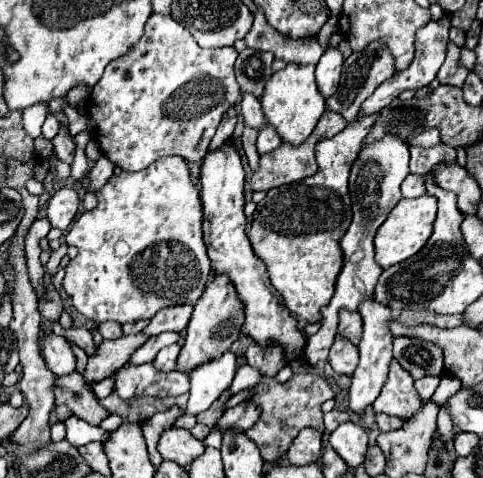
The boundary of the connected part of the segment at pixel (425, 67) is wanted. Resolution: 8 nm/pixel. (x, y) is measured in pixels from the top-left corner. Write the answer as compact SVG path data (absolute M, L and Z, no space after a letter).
M442 17L440 21L430 21L426 27L422 27L416 35L416 55L414 55L414 61L412 65L406 69L406 71L400 71L396 73L394 77L390 77L386 83L382 83L360 107L360 113L356 117L356 121L360 121L362 117L366 115L374 115L378 113L382 107L386 107L394 97L398 97L404 89L422 89L426 87L430 81L434 81L438 69L442 67L444 63L444 57L446 57L446 43L448 43L448 29L450 29L450 19L448 17Z

